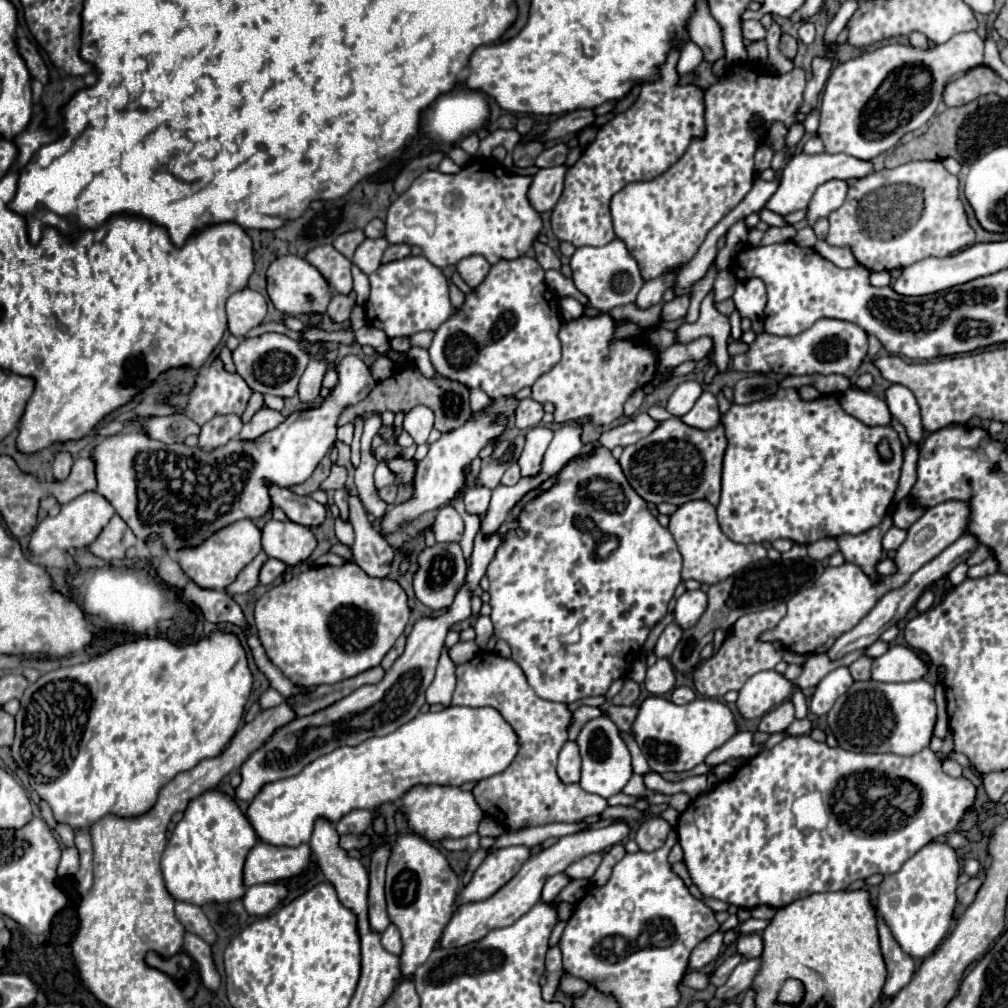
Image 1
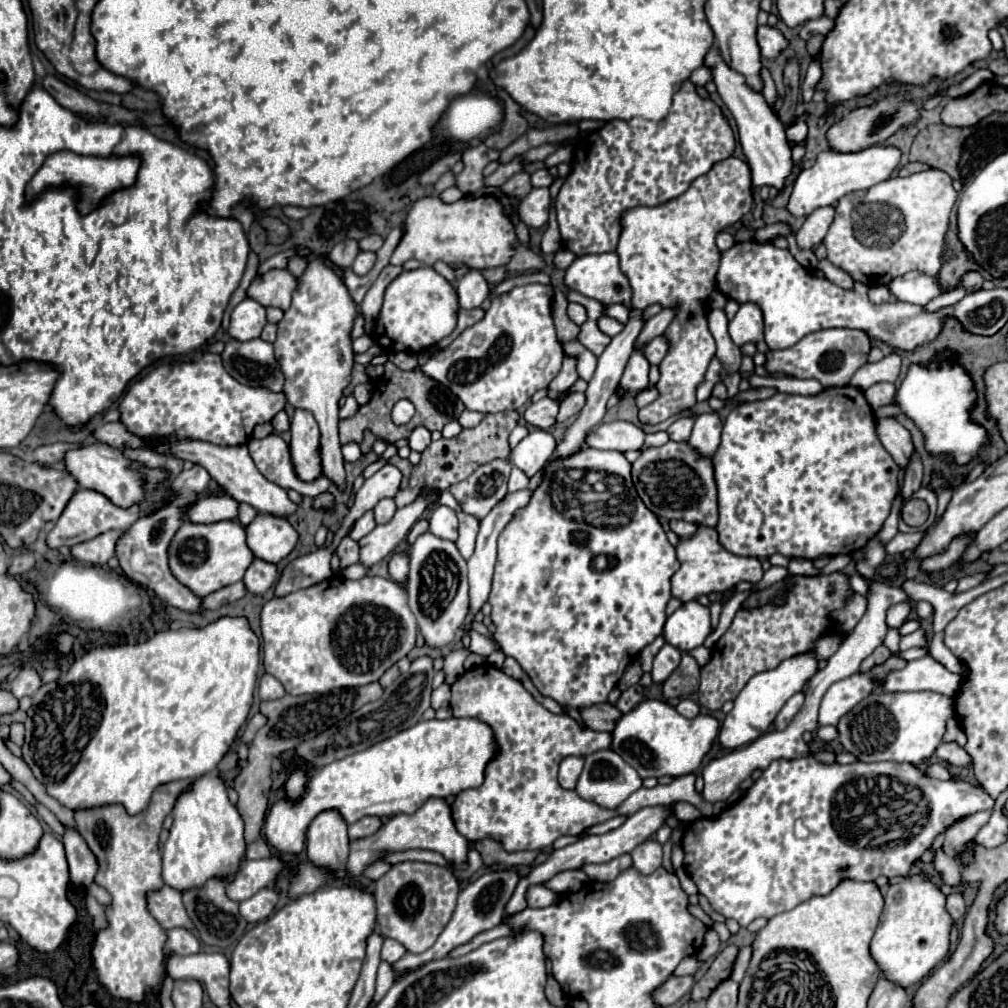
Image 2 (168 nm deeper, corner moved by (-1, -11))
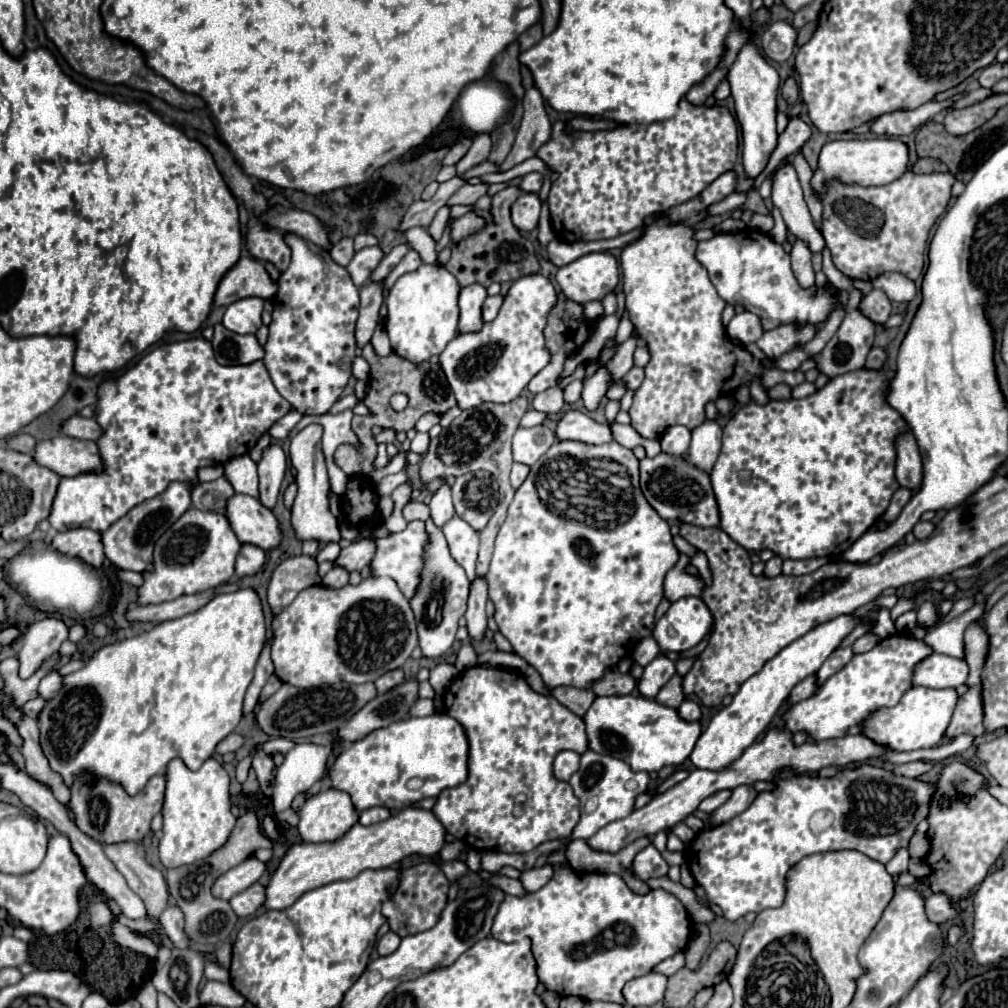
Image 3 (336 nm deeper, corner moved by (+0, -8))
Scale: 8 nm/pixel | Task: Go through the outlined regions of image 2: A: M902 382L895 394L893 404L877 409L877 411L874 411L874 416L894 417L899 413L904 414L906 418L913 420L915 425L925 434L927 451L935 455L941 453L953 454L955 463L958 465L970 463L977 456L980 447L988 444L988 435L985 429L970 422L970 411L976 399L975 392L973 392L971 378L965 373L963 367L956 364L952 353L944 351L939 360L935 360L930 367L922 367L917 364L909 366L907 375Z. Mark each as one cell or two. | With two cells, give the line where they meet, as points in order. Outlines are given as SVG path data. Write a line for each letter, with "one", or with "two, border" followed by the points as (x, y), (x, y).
A: one

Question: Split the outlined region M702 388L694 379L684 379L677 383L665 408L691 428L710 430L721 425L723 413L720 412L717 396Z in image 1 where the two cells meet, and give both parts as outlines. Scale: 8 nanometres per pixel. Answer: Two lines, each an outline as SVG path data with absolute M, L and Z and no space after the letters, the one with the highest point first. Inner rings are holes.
M684 379L677 383L672 395L667 402L666 410L675 418L682 419L682 416L692 410L696 400L700 398L703 386L694 379Z
M702 391L702 395L696 400L692 410L682 416L682 422L698 428L698 430L710 430L721 425L723 413L720 412L717 396L708 391Z

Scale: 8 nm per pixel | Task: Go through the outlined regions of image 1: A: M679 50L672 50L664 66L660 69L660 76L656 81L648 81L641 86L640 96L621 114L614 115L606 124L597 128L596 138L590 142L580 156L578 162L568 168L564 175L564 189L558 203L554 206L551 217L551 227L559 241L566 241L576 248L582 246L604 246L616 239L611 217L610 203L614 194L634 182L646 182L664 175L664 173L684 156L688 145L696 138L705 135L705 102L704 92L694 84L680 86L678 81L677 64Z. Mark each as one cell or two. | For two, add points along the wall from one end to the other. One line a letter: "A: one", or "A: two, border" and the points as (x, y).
A: one

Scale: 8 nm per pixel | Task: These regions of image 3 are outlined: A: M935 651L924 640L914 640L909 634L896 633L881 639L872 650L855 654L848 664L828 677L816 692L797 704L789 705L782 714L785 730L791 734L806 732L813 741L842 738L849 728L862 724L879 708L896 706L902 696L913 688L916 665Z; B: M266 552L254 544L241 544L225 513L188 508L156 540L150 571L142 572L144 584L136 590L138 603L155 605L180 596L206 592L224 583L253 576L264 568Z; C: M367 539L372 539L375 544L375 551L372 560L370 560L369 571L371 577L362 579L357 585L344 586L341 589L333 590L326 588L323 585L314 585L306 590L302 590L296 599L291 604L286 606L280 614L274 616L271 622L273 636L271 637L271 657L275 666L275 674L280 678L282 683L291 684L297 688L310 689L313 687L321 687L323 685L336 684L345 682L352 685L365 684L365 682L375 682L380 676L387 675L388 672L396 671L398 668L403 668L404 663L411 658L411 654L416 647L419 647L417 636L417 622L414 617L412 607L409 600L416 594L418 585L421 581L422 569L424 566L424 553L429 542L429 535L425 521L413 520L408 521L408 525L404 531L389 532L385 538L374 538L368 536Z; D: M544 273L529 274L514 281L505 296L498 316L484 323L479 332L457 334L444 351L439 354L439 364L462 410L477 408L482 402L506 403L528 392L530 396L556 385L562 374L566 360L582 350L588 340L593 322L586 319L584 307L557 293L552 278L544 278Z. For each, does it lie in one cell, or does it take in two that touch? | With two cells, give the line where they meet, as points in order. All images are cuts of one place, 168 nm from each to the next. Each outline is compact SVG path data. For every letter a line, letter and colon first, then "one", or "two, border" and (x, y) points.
A: one
B: two, border (241, 544), (234, 561), (234, 576), (236, 579)
C: two, border (371, 577), (390, 577), (408, 600)
D: two, border (557, 293), (555, 302), (547, 312), (542, 330), (548, 361), (527, 382), (526, 391)

